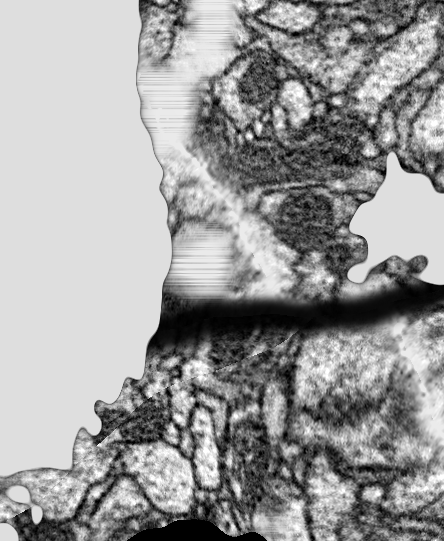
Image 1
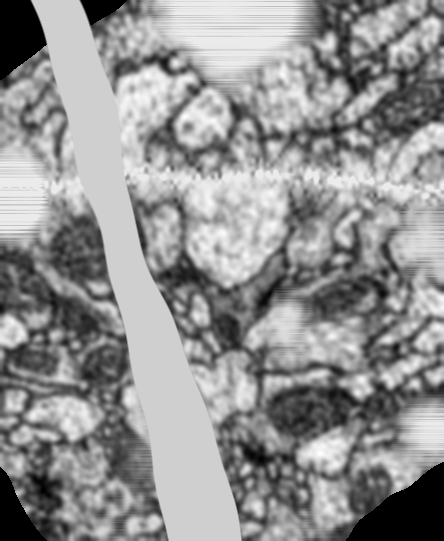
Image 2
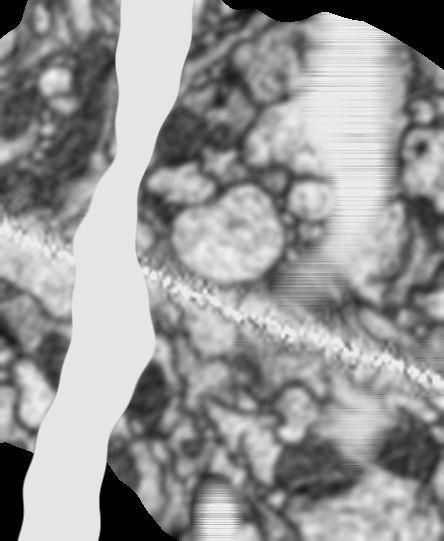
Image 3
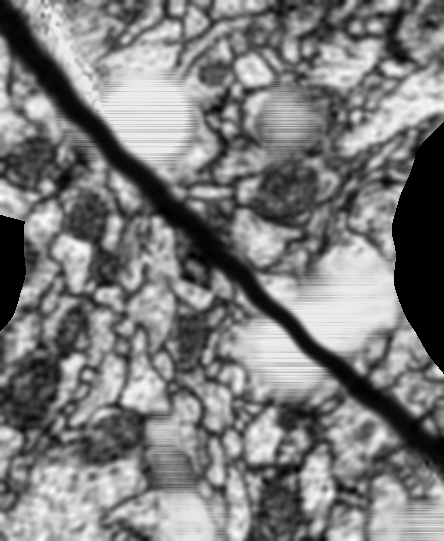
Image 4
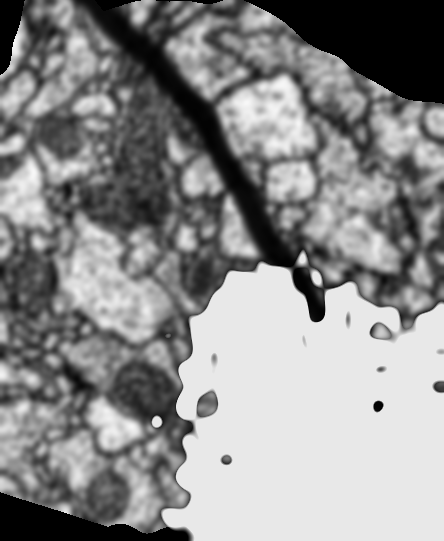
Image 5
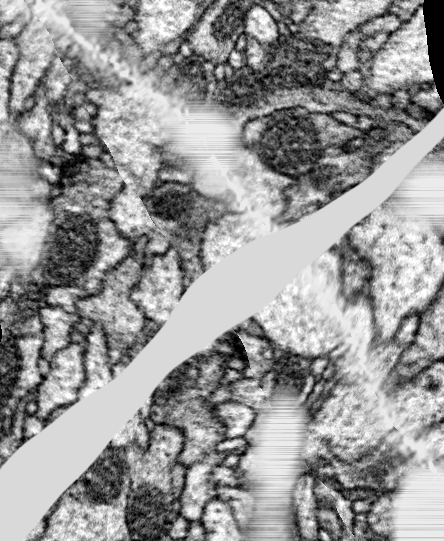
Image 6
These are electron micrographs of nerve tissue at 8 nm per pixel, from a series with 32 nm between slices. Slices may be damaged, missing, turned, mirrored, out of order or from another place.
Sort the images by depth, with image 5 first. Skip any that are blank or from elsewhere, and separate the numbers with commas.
5, 1, 3, 6, 2, 4

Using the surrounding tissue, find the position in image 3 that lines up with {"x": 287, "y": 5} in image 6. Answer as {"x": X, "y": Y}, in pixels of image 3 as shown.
{"x": 57, "y": 45}

